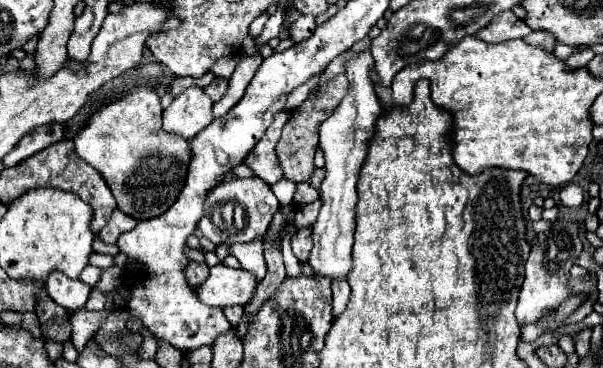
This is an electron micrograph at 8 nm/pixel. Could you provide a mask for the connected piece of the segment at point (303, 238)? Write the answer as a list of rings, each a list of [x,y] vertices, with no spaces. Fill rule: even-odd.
[[[302,228],[302,230],[298,230],[294,234],[294,238],[292,238],[292,250],[294,250],[294,256],[300,262],[308,260],[308,254],[312,250],[312,230],[310,228]]]

